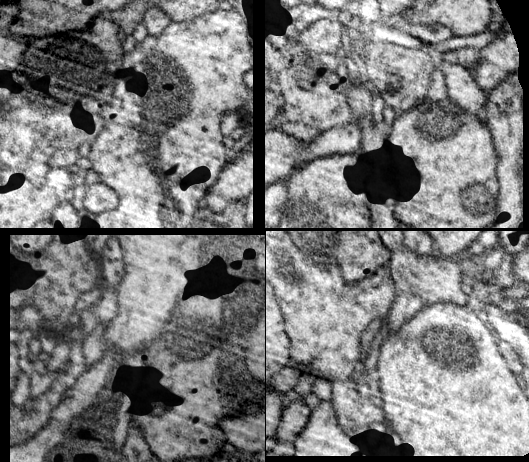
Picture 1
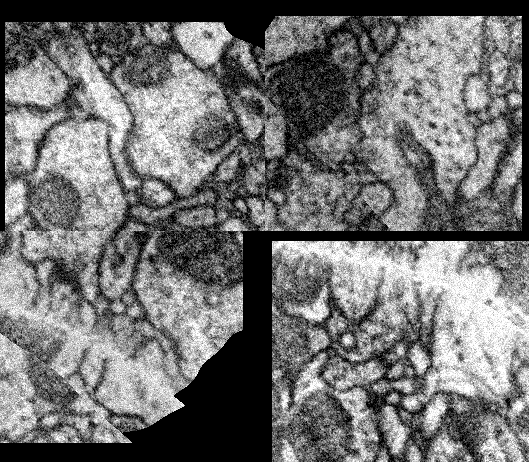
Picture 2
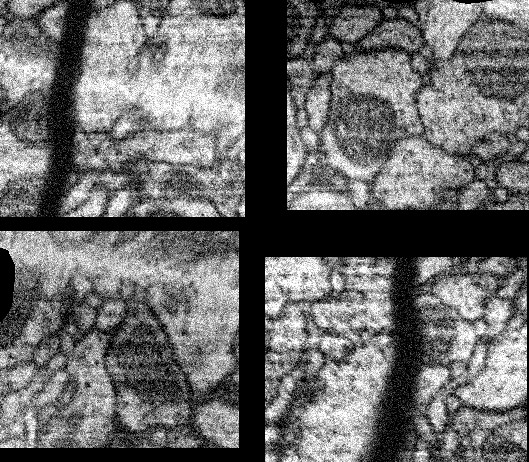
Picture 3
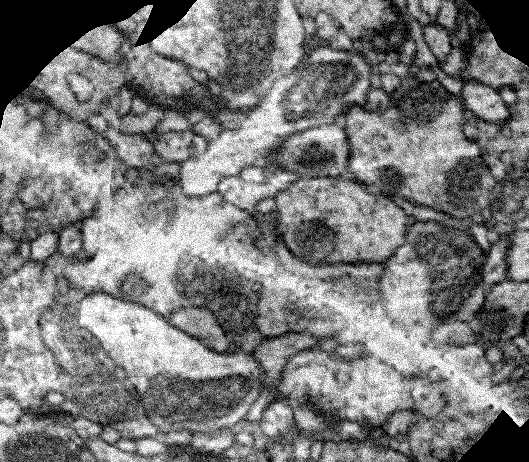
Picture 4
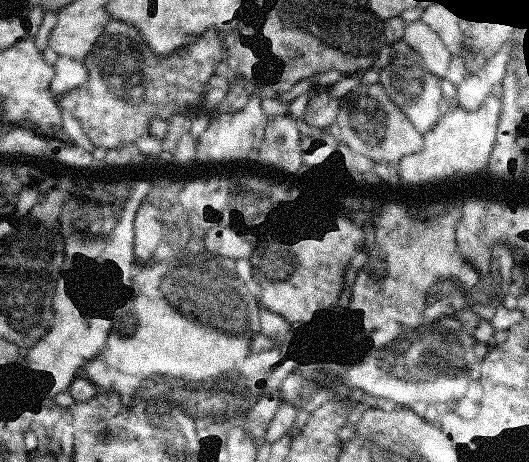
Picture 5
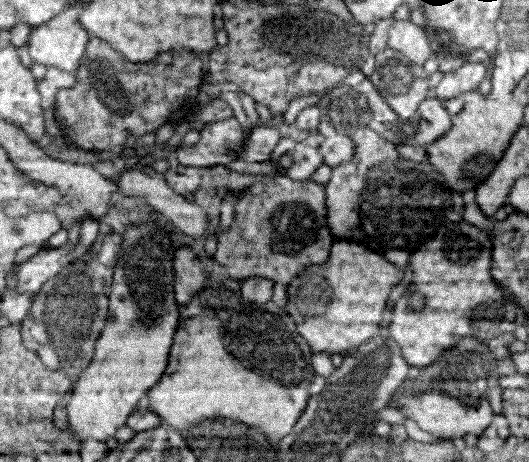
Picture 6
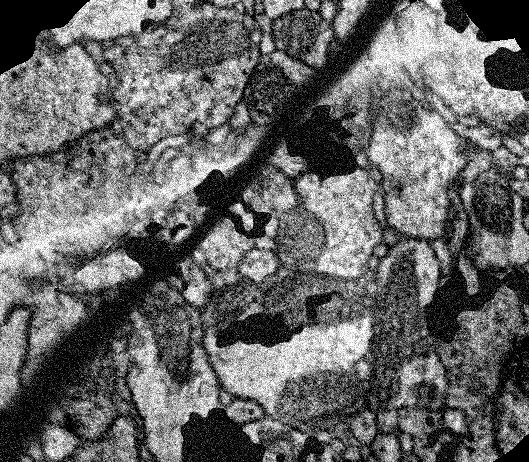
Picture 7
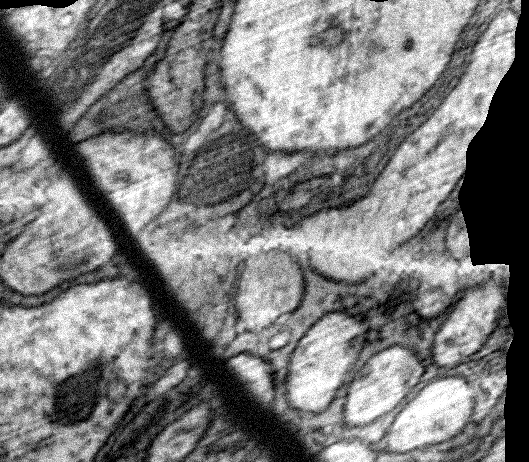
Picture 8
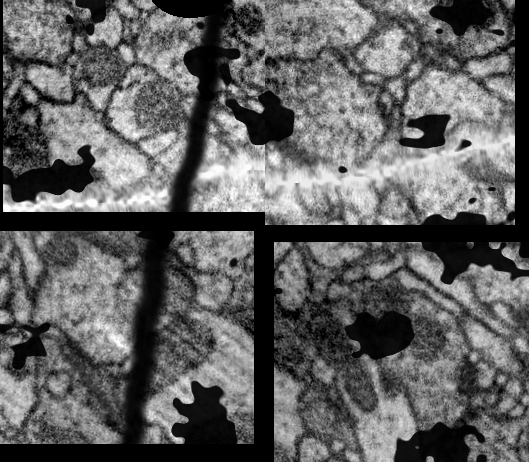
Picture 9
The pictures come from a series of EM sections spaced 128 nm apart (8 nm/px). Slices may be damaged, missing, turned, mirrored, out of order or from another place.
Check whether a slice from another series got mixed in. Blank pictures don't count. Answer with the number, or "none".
8

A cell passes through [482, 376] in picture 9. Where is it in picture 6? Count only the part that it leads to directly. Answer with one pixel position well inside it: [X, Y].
[15, 304]

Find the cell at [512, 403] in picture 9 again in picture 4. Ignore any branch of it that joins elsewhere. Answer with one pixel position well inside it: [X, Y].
[6, 409]

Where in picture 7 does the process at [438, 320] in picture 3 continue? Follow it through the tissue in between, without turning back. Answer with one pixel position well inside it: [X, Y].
[304, 35]

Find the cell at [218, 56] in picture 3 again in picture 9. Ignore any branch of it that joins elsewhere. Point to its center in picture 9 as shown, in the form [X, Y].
[78, 294]

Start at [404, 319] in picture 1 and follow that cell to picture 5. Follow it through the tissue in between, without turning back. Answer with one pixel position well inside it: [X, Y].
[256, 425]

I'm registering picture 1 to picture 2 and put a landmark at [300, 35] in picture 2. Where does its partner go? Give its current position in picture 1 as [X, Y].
[69, 17]

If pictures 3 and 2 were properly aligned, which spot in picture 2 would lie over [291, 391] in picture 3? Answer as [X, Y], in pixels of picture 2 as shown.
[371, 117]

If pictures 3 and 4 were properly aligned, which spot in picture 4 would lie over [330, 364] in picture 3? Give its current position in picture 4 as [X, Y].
[395, 431]

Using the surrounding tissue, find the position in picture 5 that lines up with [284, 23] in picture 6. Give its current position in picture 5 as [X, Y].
[302, 10]

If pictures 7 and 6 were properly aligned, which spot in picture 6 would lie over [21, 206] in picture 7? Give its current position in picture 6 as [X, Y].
[76, 78]

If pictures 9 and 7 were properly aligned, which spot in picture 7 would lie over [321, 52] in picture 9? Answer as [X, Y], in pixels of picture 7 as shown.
[38, 164]

